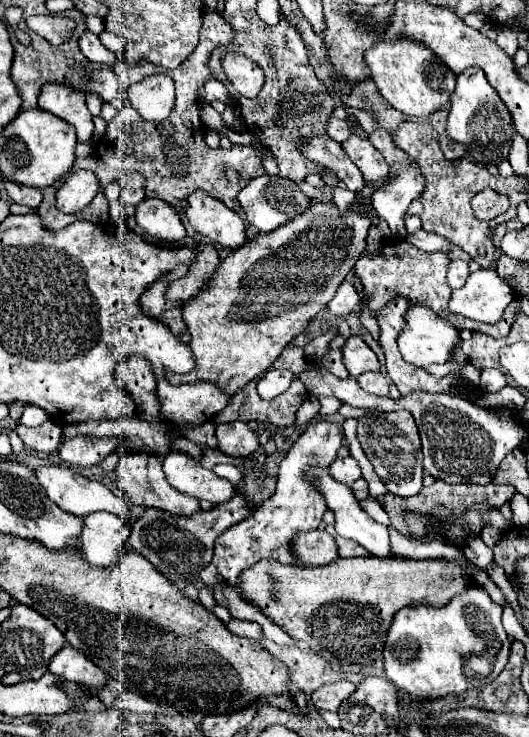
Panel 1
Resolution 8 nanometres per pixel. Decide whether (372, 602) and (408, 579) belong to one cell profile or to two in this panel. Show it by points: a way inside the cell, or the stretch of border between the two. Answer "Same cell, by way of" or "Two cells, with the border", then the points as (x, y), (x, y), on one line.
Same cell, by way of (386, 590)

